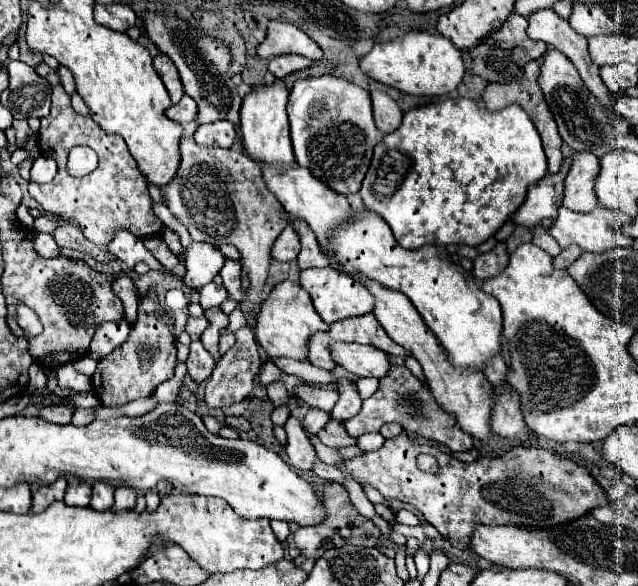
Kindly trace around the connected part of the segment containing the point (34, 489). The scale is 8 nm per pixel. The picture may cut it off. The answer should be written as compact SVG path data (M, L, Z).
M59 477L59 481L55 481L53 485L31 485L31 493L33 493L33 513L39 513L43 509L47 509L47 505L51 505L53 501L61 501L67 489L67 479Z

